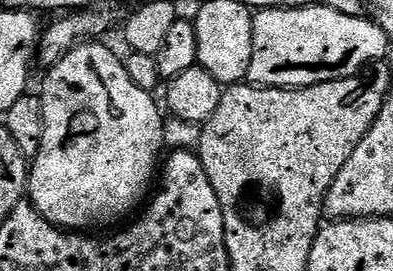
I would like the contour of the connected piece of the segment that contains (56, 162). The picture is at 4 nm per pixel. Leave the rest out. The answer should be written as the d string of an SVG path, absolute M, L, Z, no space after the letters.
M81 42L77 44L76 47L71 48L54 67L47 69L45 76L48 77L44 80L44 92L41 91L39 93L39 98L42 102L42 118L44 119L42 146L38 150L36 159L31 161L30 164L28 191L26 193L27 199L51 224L65 230L96 230L92 228L104 228L107 224L117 223L116 225L119 225L121 223L119 220L122 219L123 216L129 215L128 217L131 217L133 213L141 207L142 201L149 195L148 187L150 187L151 184L153 187L154 177L158 172L158 161L161 159L160 151L165 151L166 148L164 143L165 113L162 111L162 108L162 113L160 113L160 108L156 105L155 100L157 97L153 95L153 93L134 86L134 82L130 78L130 74L124 65L124 60L121 59L121 57L116 57L115 54L104 45L104 42Z

